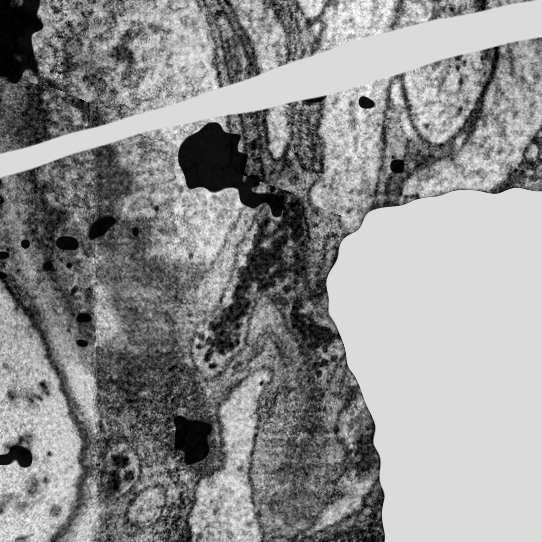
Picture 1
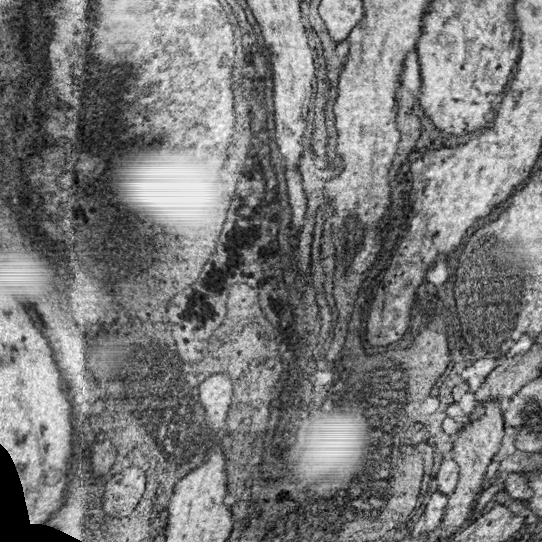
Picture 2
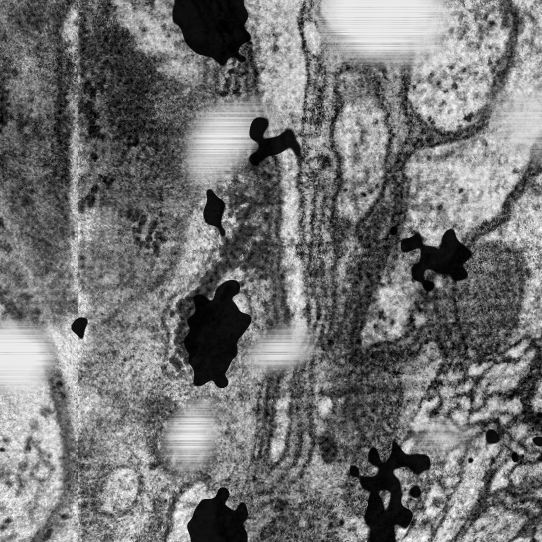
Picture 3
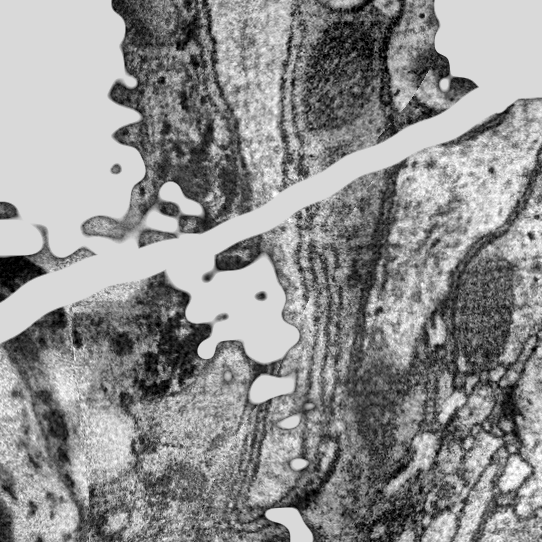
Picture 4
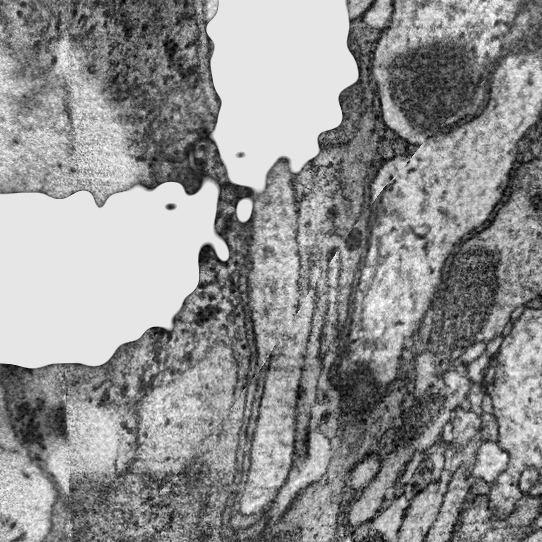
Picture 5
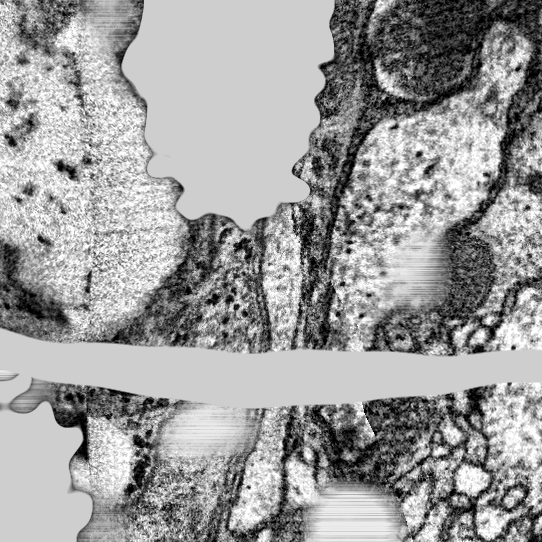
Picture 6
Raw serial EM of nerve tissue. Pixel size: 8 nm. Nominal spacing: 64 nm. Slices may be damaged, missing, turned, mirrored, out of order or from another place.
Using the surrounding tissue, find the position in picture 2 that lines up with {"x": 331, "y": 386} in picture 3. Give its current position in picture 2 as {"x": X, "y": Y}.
{"x": 332, "y": 386}

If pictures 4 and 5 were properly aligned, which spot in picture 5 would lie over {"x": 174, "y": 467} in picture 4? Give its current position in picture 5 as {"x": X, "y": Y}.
{"x": 171, "y": 466}

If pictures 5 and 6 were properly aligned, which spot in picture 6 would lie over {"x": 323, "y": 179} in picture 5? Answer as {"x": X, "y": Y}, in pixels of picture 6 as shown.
{"x": 316, "y": 144}

